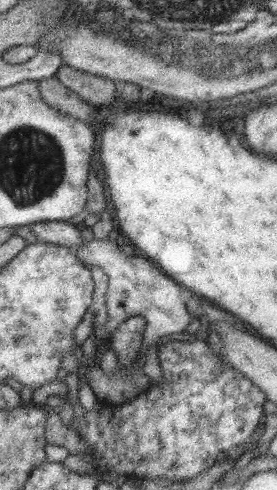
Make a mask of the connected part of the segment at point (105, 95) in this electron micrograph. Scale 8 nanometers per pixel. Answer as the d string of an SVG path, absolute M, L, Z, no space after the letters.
M63 64L57 68L54 76L65 87L77 94L79 99L98 109L108 109L117 101L113 81L103 76L78 71Z

